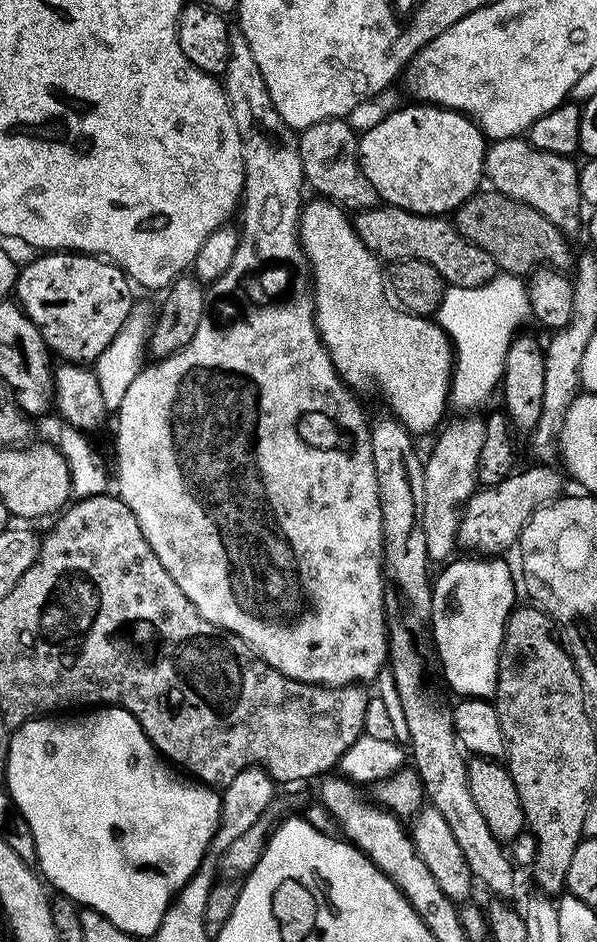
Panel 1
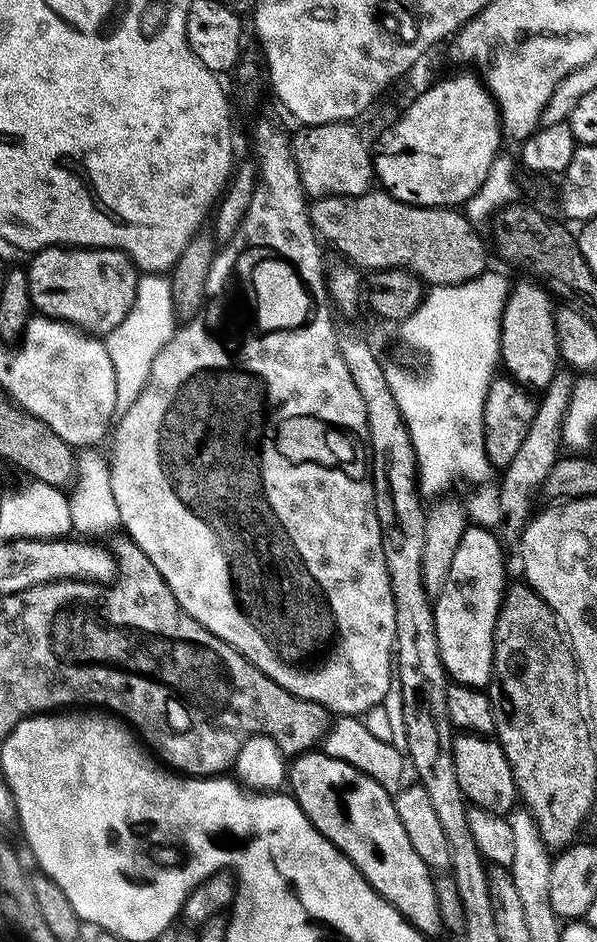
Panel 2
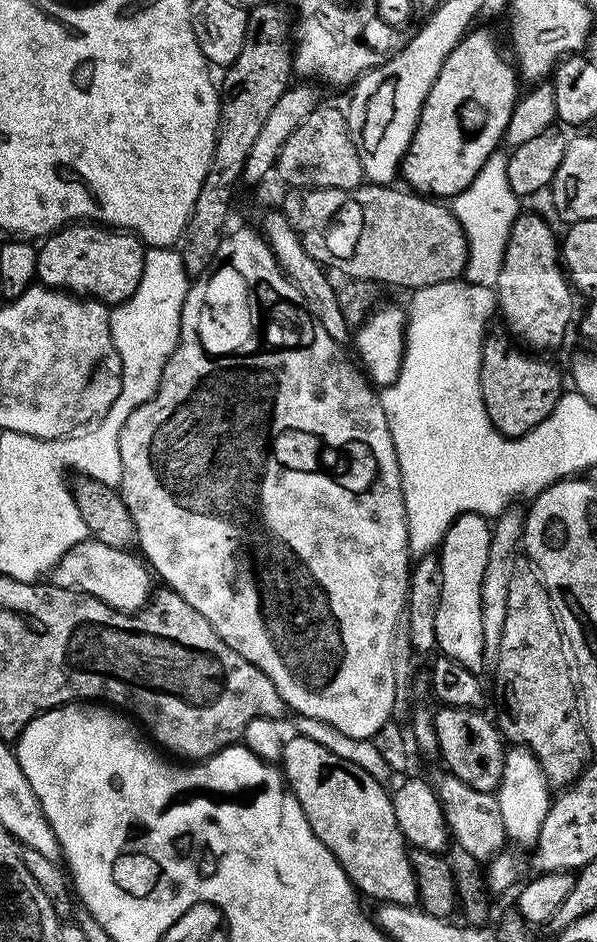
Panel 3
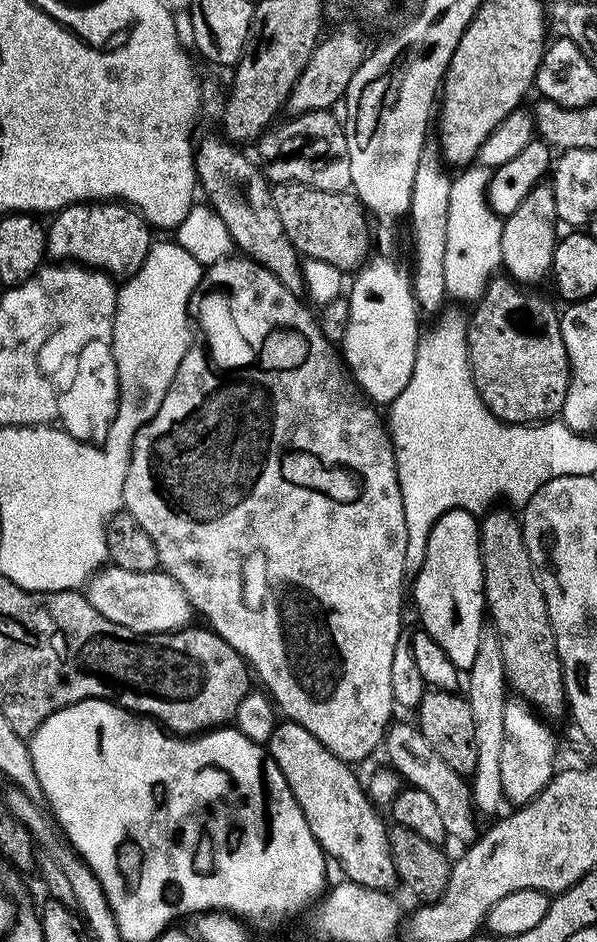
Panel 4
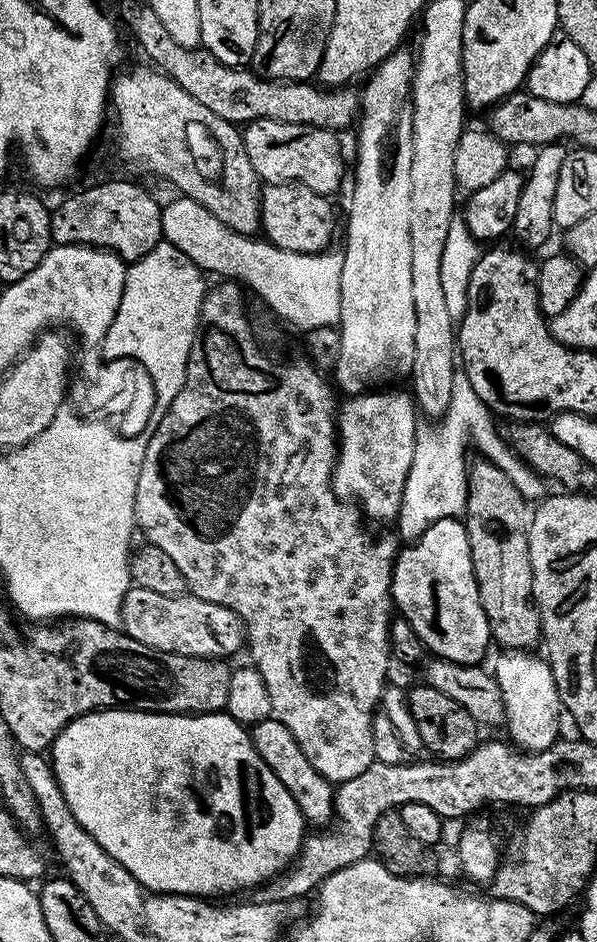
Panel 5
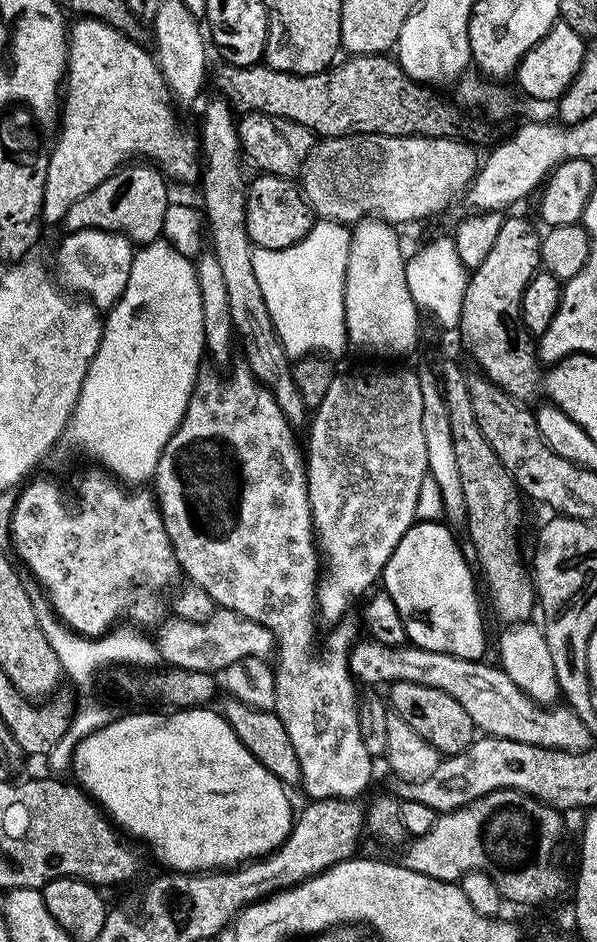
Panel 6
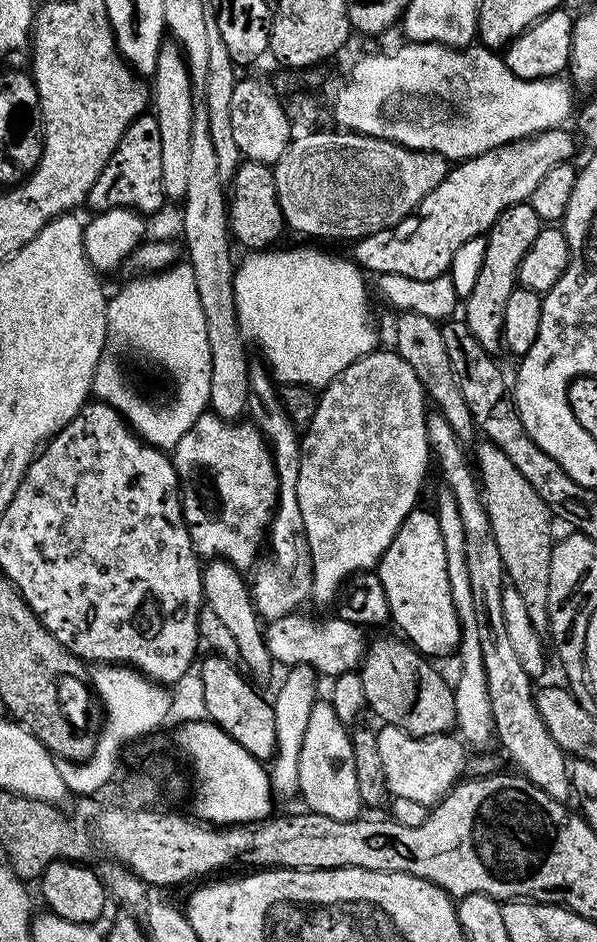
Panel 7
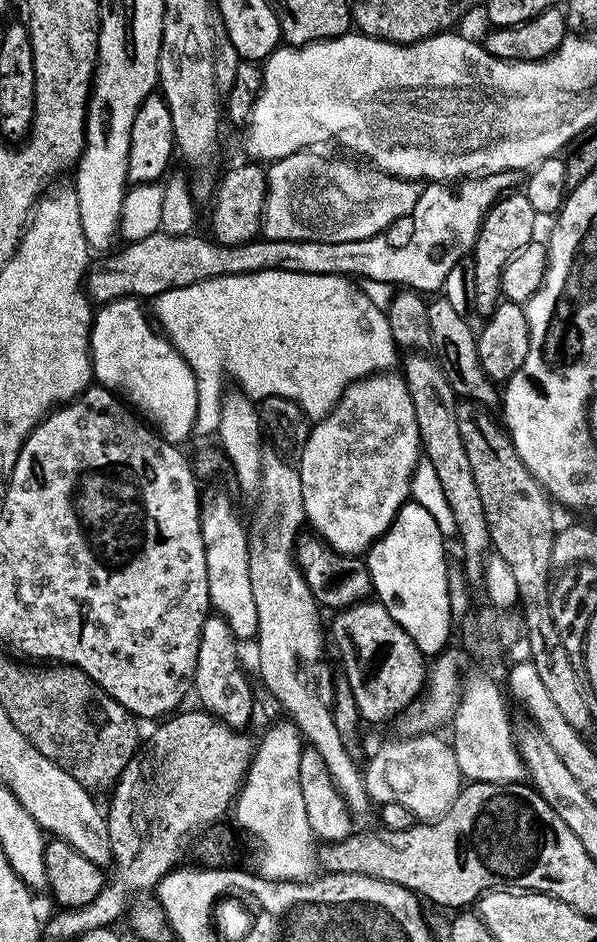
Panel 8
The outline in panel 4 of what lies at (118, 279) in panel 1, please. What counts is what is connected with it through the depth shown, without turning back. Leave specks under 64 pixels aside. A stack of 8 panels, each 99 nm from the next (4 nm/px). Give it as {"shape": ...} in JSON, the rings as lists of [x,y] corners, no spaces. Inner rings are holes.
{"shape":[[[119,200],[71,204],[61,208],[51,220],[52,225],[49,223],[46,228],[46,246],[47,255],[53,261],[75,262],[85,268],[107,272],[113,278],[127,278],[138,274],[138,270],[142,270],[142,262],[146,262],[146,254],[154,243],[154,232],[148,221],[135,208]]]}

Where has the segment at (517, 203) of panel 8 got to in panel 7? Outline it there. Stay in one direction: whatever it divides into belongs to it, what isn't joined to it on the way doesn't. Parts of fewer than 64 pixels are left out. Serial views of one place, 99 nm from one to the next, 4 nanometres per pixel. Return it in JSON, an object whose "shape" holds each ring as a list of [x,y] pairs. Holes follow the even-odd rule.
{"shape":[[[531,203],[511,204],[498,217],[486,233],[486,258],[482,261],[482,270],[478,273],[478,283],[463,301],[462,320],[467,324],[470,334],[481,343],[488,353],[496,354],[502,348],[504,339],[504,315],[506,298],[510,298],[513,288],[517,287],[519,264],[530,250],[542,227],[538,214],[534,214]]]}

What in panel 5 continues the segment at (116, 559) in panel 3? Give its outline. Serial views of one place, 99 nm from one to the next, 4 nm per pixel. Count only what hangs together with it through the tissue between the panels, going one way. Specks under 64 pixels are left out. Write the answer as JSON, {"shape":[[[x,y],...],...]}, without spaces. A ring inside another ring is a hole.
{"shape":[[[131,587],[120,607],[123,631],[130,638],[163,652],[177,652],[183,656],[197,656],[214,660],[229,658],[246,644],[244,624],[226,606],[206,602],[197,596],[185,594],[167,596],[140,587]]]}

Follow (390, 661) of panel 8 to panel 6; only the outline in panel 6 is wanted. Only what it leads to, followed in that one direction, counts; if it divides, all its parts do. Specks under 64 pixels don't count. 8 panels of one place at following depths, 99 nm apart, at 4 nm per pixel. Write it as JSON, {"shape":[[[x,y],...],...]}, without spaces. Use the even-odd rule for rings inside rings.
{"shape":[[[398,682],[387,689],[386,700],[391,711],[396,712],[398,718],[402,718],[402,722],[406,722],[406,726],[410,726],[410,730],[414,730],[414,734],[418,734],[423,740],[430,742],[430,746],[437,748],[444,756],[453,756],[472,745],[474,725],[470,714],[466,714],[466,710],[462,710],[462,706],[458,706],[458,702],[454,702],[454,698],[450,698],[450,694],[446,694],[442,690],[434,690],[434,686],[420,686],[418,682]]]}

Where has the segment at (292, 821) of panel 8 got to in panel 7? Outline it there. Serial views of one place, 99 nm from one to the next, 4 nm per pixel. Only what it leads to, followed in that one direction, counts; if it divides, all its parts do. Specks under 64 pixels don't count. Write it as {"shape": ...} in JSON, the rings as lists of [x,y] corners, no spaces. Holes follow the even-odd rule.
{"shape":[[[293,664],[287,669],[284,681],[276,692],[272,704],[276,723],[276,754],[270,761],[272,790],[277,797],[296,796],[300,790],[298,782],[298,758],[302,748],[302,738],[306,732],[306,722],[310,722],[310,710],[318,702],[316,679],[318,673],[309,664]]]}

